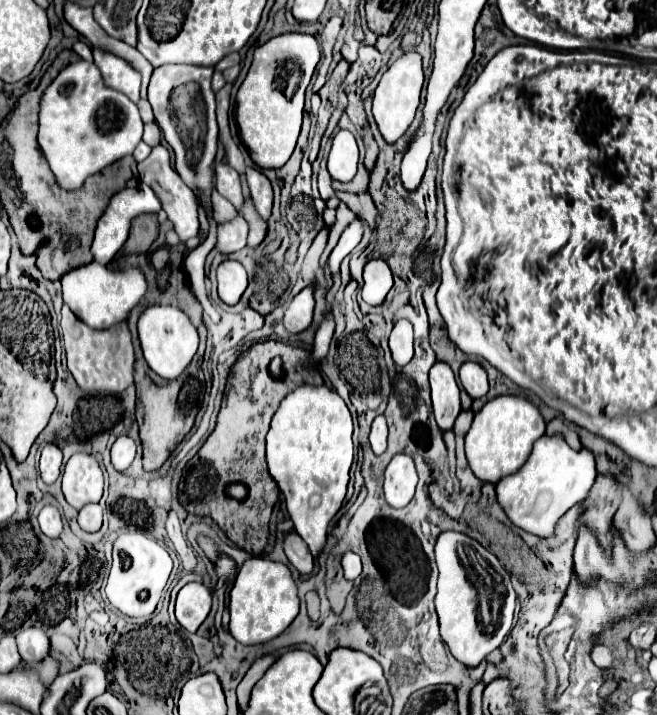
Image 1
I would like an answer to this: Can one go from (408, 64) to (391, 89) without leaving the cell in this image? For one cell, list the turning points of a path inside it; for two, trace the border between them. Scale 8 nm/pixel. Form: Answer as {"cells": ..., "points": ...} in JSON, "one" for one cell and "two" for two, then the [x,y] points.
{"cells":"one","points":[[397,76]]}

